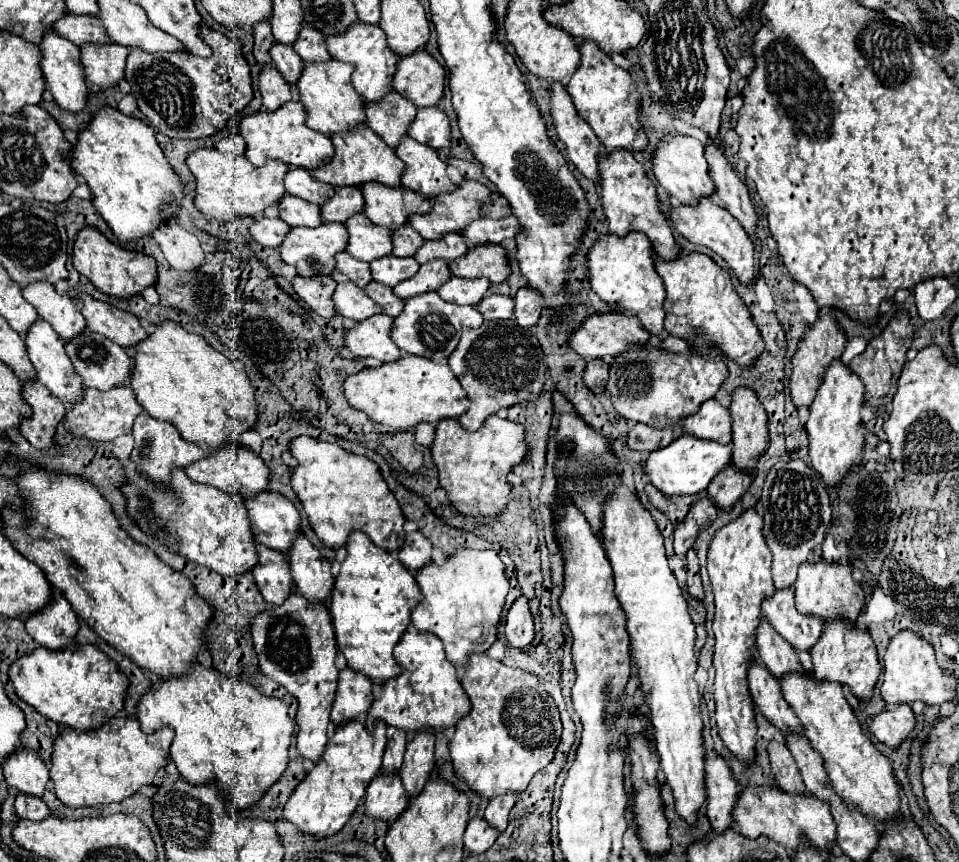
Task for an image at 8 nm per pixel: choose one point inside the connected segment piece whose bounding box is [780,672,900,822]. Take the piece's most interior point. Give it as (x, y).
(856, 770)

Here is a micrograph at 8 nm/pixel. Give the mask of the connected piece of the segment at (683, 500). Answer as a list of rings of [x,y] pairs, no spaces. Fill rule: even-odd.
[[[646,484],[646,494],[648,494],[650,502],[672,520],[672,524],[682,522],[684,516],[688,514],[690,504],[696,500],[696,496],[664,496],[652,484]]]

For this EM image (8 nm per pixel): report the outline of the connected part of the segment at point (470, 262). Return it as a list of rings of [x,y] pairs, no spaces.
[[[478,244],[470,248],[464,256],[460,256],[460,260],[450,260],[448,266],[454,276],[486,276],[490,282],[504,282],[510,272],[506,248],[494,244]]]

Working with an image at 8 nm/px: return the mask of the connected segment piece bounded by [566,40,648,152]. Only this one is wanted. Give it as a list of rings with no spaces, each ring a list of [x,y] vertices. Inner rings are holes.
[[[584,40],[580,46],[580,64],[576,72],[570,76],[566,90],[572,96],[572,102],[580,114],[582,120],[586,120],[598,140],[606,146],[606,152],[612,152],[616,148],[626,148],[632,152],[640,152],[646,148],[648,138],[640,126],[638,120],[638,108],[640,108],[640,94],[630,78],[630,74],[616,66],[606,52],[598,48],[596,42]]]

